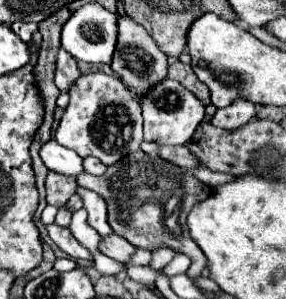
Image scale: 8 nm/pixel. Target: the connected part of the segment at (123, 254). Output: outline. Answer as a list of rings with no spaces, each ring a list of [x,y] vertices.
[[[112,232],[110,236],[102,238],[100,250],[102,250],[106,256],[110,256],[110,258],[126,264],[126,262],[132,258],[132,254],[136,252],[136,246],[130,244],[130,242],[126,242],[122,236],[118,236],[118,234]]]

